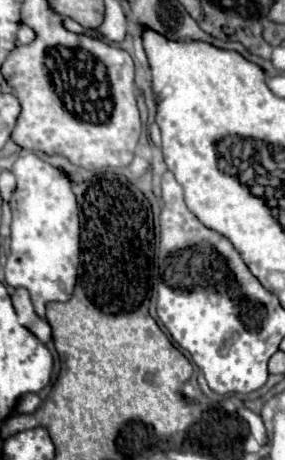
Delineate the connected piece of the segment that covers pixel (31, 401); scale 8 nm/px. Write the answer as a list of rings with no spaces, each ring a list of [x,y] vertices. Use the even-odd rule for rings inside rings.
[[[27,394],[27,396],[21,396],[19,402],[17,402],[17,412],[19,414],[31,414],[39,408],[41,404],[41,398],[37,394]]]

